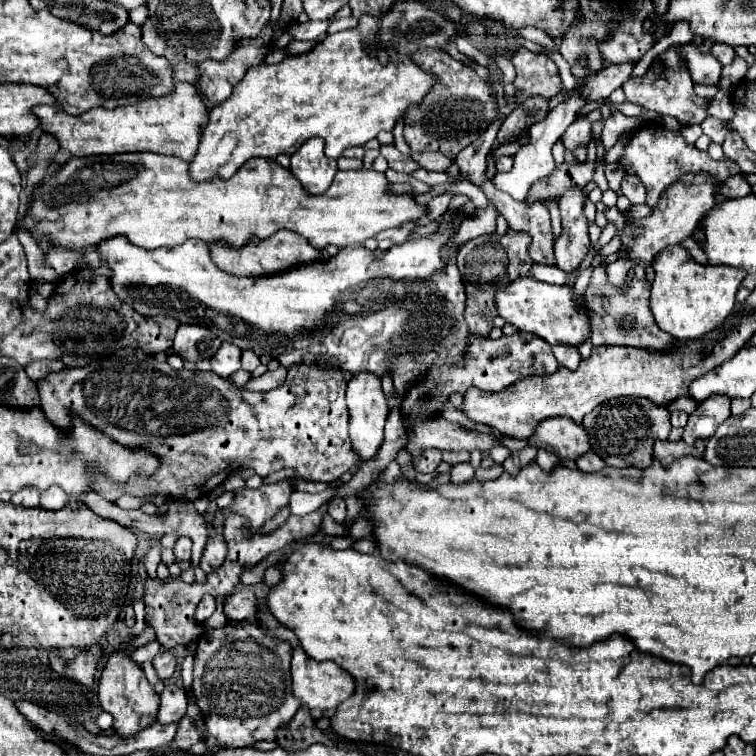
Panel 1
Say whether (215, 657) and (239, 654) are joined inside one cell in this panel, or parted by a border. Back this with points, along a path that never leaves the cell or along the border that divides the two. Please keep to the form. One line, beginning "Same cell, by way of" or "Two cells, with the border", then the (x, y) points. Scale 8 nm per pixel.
Same cell, by way of (228, 664)

